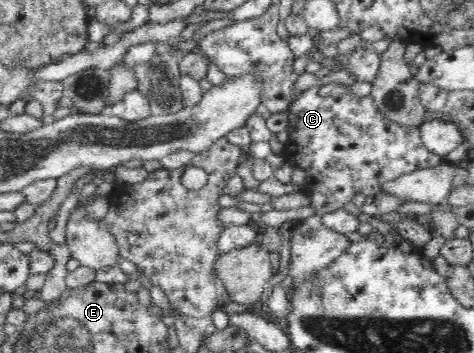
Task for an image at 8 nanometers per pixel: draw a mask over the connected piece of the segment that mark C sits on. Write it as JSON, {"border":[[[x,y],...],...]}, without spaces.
{"border":[[[338,83],[314,85],[310,89],[304,89],[286,114],[289,141],[284,145],[284,161],[293,171],[289,183],[298,187],[296,193],[310,198],[308,205],[314,207],[318,215],[342,209],[344,205],[352,202],[354,195],[376,195],[387,181],[417,169],[434,167],[443,160],[424,147],[420,127],[406,128],[402,127],[401,123],[388,121],[386,116],[376,109],[371,95],[358,97],[351,92],[350,87]]]}

